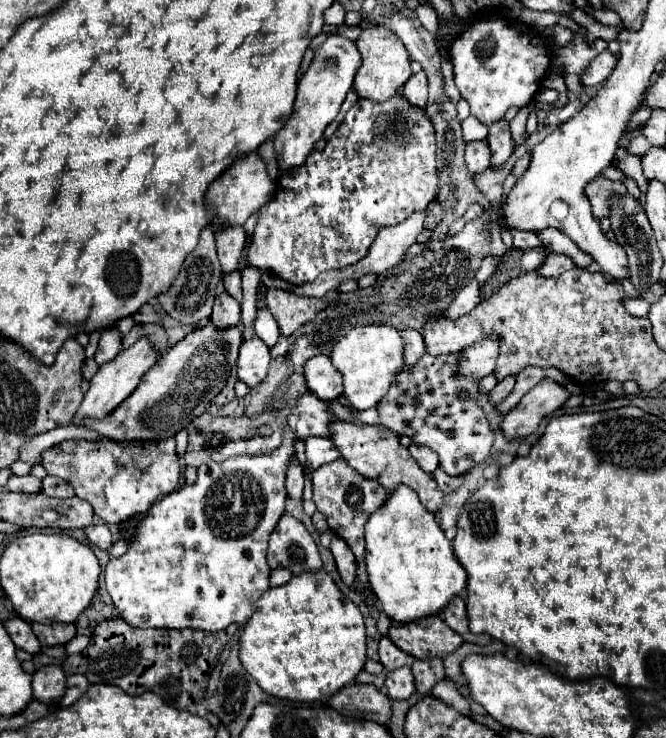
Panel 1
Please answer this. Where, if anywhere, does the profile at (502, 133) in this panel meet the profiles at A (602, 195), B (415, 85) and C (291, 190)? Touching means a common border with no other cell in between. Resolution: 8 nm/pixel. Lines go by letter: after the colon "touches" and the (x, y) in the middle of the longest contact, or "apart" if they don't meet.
A: apart
B: apart
C: apart

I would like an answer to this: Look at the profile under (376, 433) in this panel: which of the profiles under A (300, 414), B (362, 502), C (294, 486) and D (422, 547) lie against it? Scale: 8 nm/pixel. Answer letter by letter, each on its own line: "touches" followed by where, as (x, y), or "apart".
A: touches (331, 429)
B: touches (364, 476)
C: apart
D: touches (417, 495)

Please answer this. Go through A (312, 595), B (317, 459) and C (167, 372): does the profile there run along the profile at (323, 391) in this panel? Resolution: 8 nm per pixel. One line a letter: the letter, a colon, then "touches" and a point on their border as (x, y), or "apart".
A: apart
B: apart
C: apart

